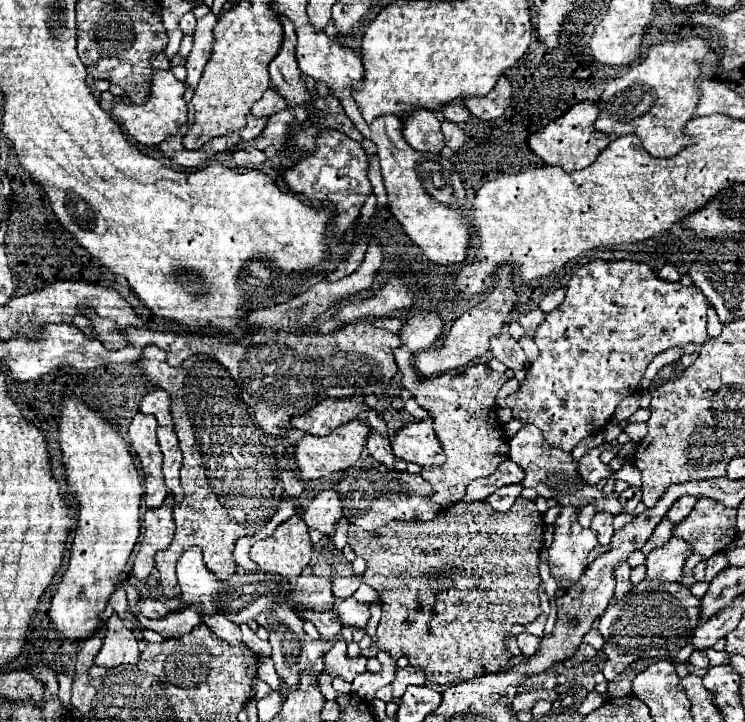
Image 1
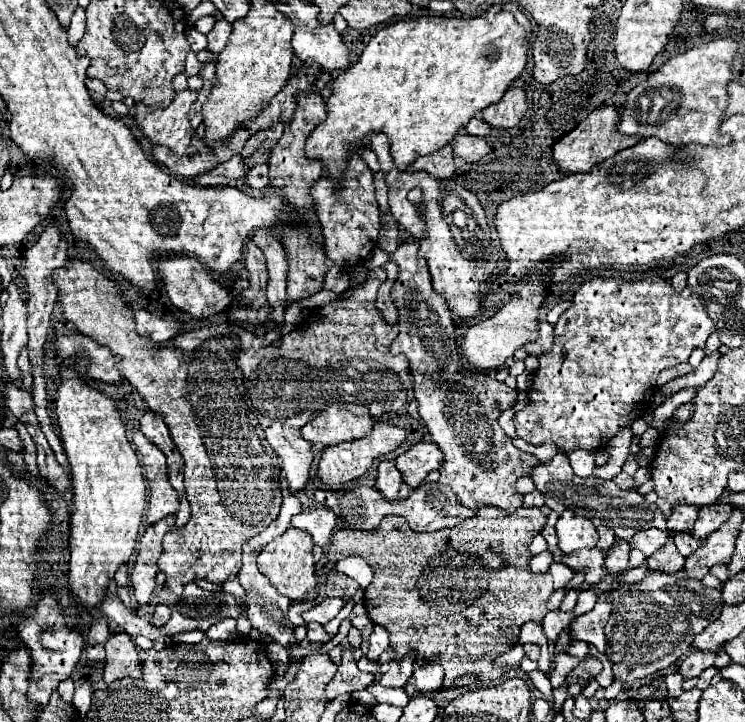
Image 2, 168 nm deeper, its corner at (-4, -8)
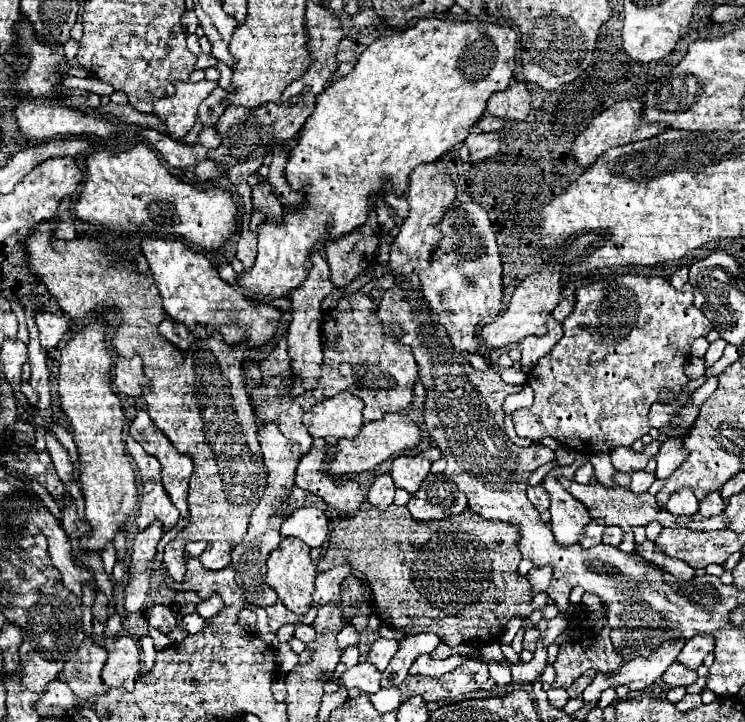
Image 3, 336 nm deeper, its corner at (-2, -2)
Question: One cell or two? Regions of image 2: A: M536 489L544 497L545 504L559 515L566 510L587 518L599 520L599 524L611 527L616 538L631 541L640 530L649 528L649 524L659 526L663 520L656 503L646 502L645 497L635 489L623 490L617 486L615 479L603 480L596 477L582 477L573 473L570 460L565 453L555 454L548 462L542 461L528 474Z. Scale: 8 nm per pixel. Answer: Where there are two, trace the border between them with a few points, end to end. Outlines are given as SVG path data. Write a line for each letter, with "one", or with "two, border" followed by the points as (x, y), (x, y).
A: one

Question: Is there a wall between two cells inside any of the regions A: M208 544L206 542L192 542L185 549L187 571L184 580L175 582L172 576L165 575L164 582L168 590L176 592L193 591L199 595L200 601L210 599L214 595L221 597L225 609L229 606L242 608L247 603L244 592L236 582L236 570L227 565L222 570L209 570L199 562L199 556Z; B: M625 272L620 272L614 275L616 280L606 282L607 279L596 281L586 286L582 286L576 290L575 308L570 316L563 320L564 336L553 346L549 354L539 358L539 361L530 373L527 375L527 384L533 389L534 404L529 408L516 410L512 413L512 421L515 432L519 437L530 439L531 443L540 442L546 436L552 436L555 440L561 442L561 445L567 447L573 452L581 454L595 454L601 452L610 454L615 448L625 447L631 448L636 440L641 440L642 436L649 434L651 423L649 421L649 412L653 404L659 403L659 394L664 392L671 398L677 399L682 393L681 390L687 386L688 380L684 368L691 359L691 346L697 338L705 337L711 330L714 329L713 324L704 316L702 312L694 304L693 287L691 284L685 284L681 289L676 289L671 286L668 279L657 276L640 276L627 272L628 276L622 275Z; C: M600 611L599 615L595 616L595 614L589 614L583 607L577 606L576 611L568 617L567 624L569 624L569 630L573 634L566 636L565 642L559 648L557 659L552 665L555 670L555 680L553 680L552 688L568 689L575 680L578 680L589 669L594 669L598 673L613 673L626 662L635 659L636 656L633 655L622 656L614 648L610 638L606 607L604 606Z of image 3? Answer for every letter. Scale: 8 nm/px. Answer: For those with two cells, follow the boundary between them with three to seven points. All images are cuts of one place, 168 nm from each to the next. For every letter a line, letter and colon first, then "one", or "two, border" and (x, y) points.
A: one
B: one
C: one

